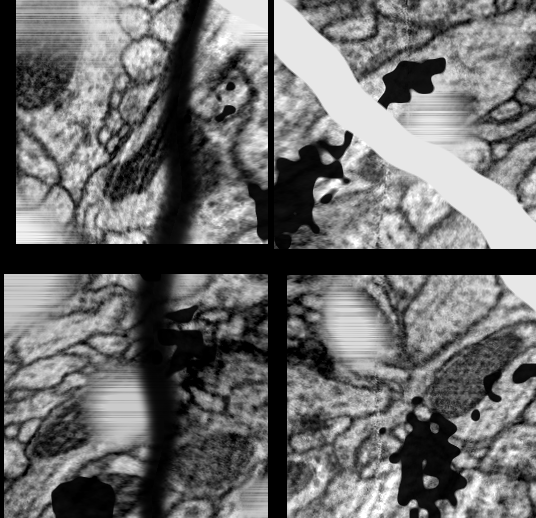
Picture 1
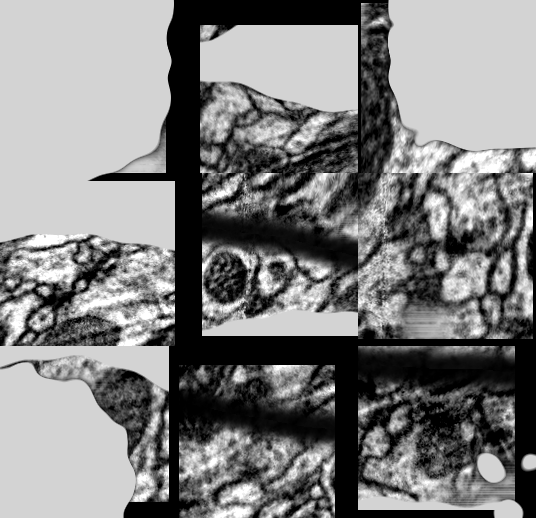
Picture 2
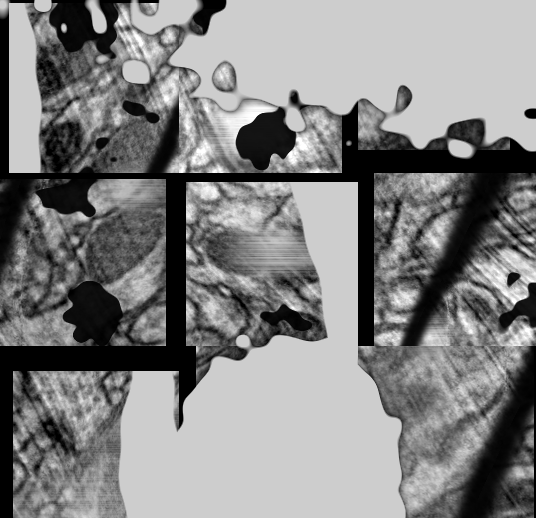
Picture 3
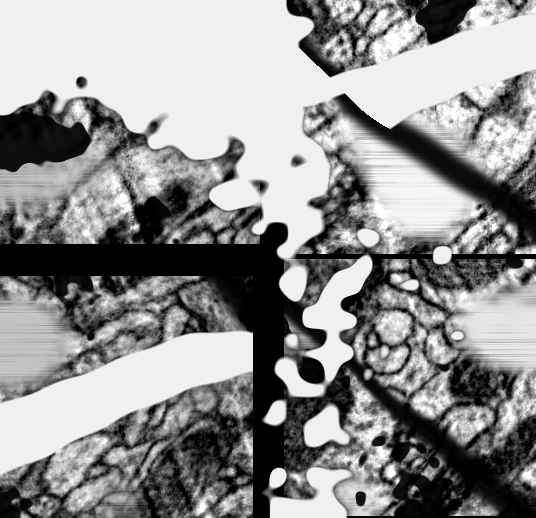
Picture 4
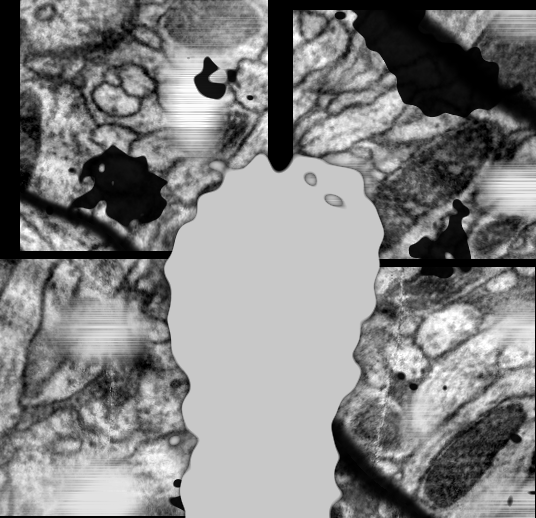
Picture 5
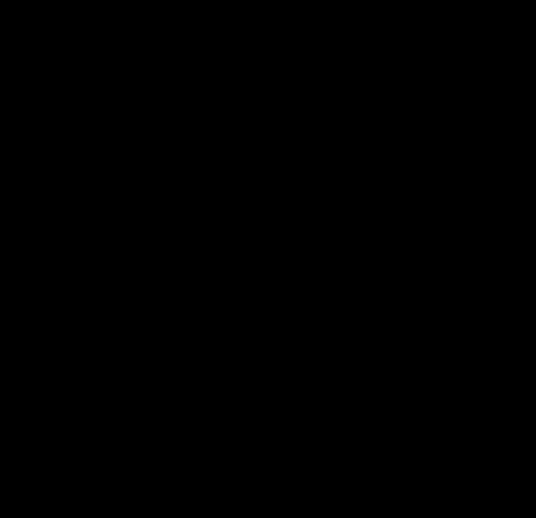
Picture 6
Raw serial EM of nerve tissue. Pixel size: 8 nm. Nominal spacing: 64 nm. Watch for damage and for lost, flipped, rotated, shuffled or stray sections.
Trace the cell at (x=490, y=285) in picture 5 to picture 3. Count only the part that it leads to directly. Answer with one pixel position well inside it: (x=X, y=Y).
(x=518, y=199)

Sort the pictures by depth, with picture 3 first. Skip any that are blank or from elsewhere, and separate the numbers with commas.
3, 2, 4, 1, 5

